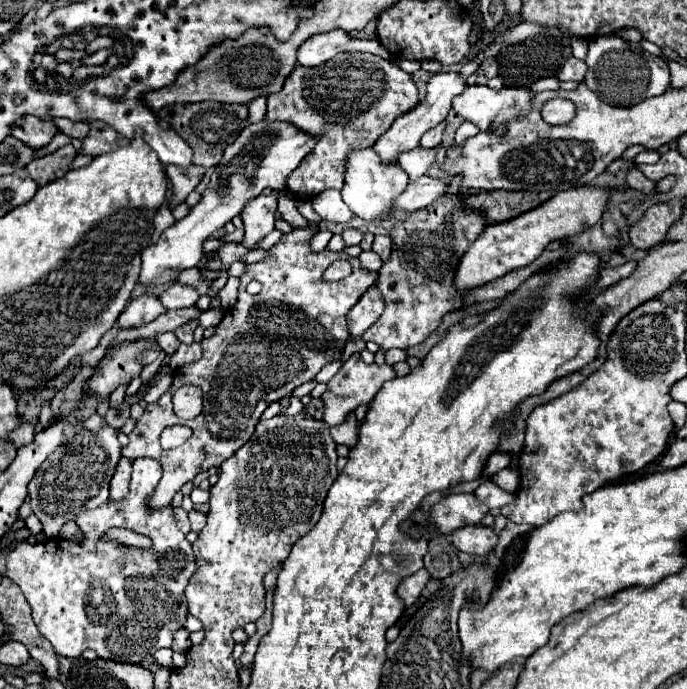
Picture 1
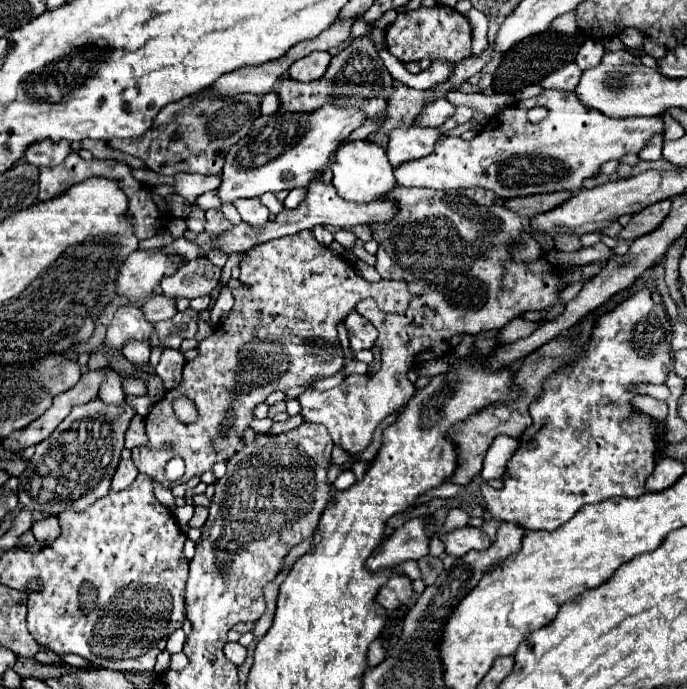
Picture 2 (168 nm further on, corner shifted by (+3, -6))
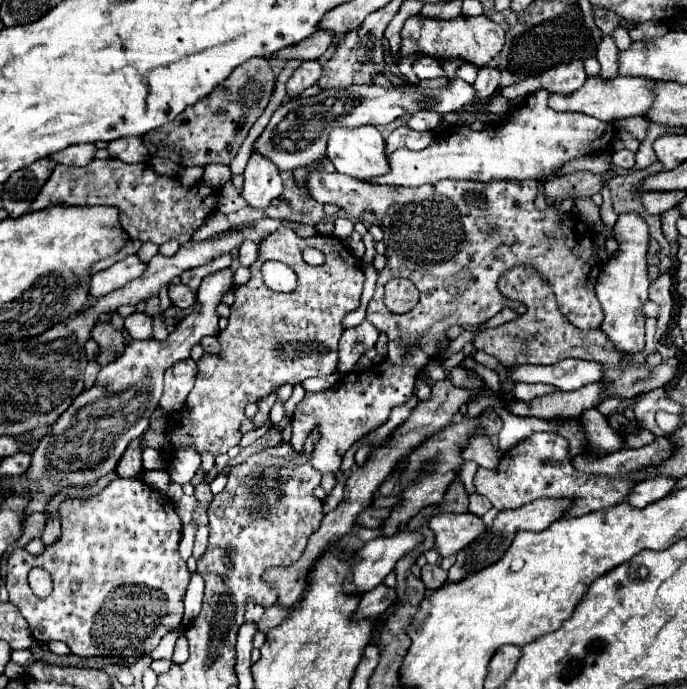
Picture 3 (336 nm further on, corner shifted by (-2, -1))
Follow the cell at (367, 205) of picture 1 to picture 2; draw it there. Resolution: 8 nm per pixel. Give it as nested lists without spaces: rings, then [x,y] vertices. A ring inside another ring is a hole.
[[[351,140],[337,148],[333,170],[333,186],[337,194],[351,202],[373,202],[397,186],[393,176],[393,166],[387,162],[387,154],[381,146],[369,140]]]

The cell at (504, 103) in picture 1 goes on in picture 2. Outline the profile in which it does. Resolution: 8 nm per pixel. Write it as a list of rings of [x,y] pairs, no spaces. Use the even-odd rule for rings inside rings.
[[[439,98],[437,102],[429,104],[427,108],[421,110],[421,114],[417,114],[413,118],[413,124],[421,126],[421,128],[439,128],[445,124],[445,120],[455,112],[455,106],[449,104],[445,98]]]

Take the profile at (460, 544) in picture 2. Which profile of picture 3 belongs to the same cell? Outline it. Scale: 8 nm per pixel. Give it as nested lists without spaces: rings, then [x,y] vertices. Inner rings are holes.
[[[472,513],[434,515],[428,525],[436,535],[436,549],[440,557],[448,557],[462,551],[486,531],[484,521]]]

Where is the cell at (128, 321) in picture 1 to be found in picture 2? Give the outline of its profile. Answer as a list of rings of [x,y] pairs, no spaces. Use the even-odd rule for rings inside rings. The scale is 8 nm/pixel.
[[[155,294],[155,296],[151,296],[149,302],[143,304],[143,314],[151,324],[157,324],[161,320],[173,318],[177,314],[177,306],[165,294]]]

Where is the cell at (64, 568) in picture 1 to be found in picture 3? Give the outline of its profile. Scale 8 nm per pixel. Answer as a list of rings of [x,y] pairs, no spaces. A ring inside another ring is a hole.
[[[138,477],[114,479],[110,485],[90,499],[66,499],[60,503],[62,535],[56,543],[44,545],[40,555],[16,549],[8,557],[6,587],[10,601],[22,611],[36,641],[64,641],[78,657],[142,657],[154,651],[160,639],[180,627],[184,615],[184,593],[190,583],[186,561],[178,553],[182,521],[168,495],[160,495],[144,485]],[[32,567],[46,569],[54,579],[54,591],[46,599],[38,599],[28,587],[28,571]]]

